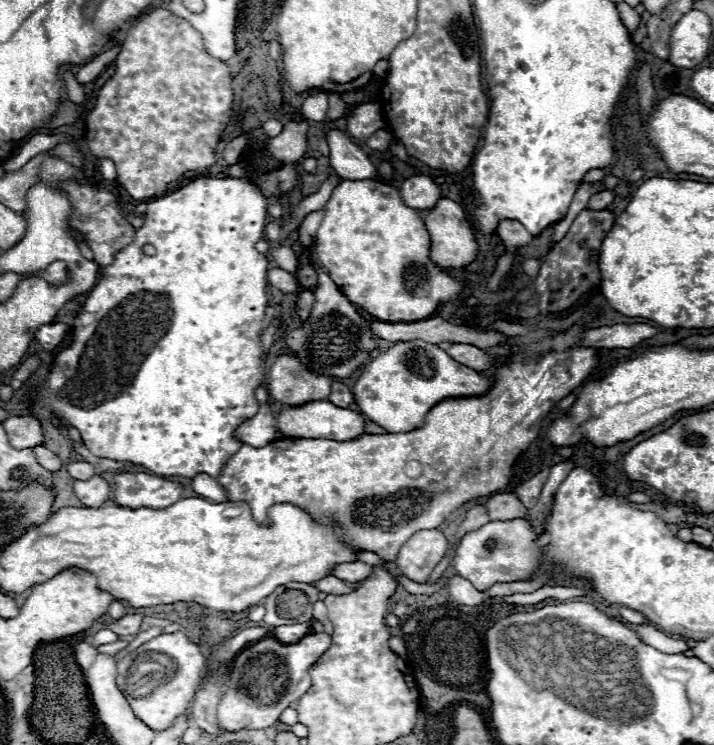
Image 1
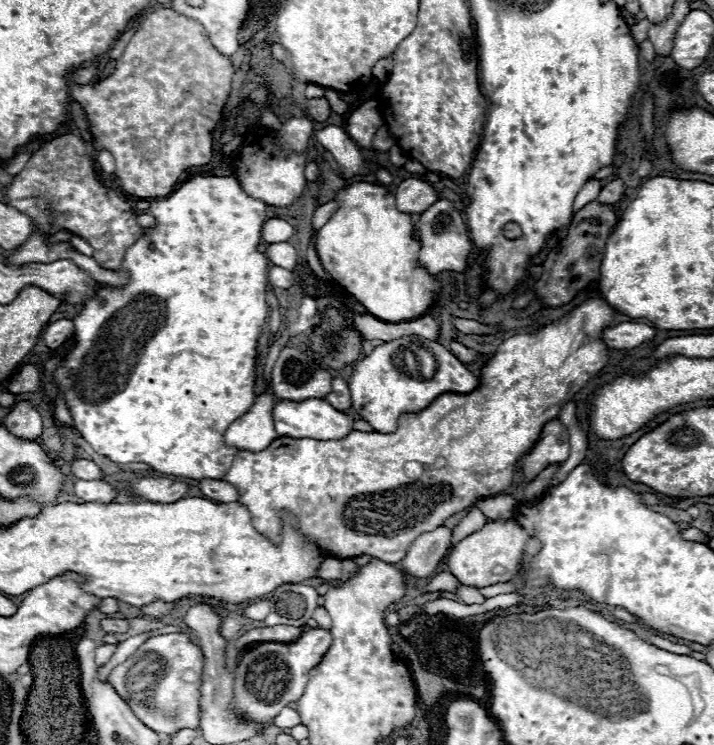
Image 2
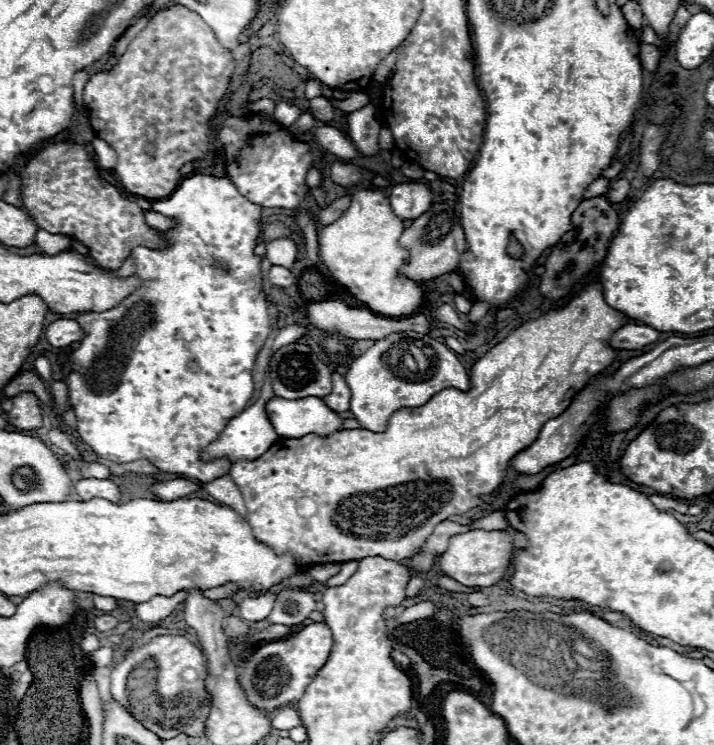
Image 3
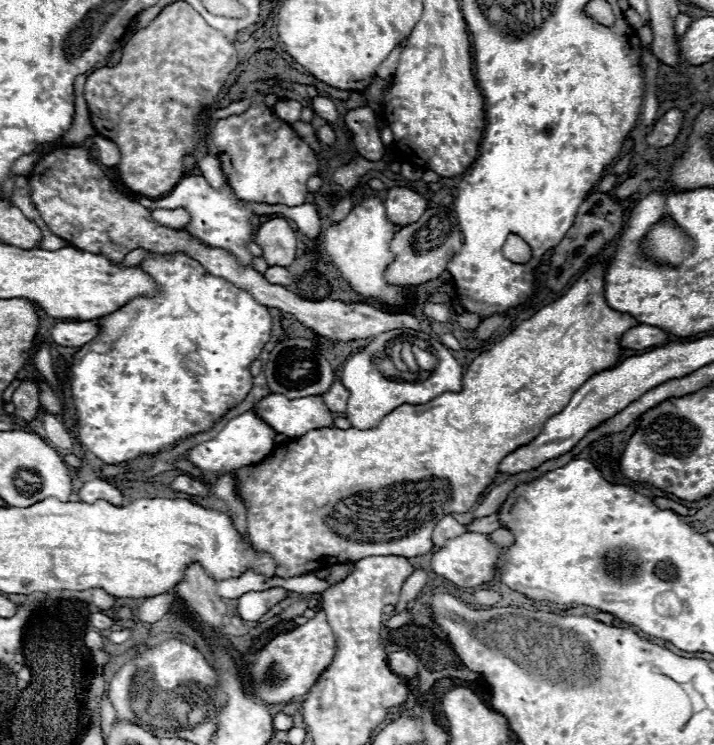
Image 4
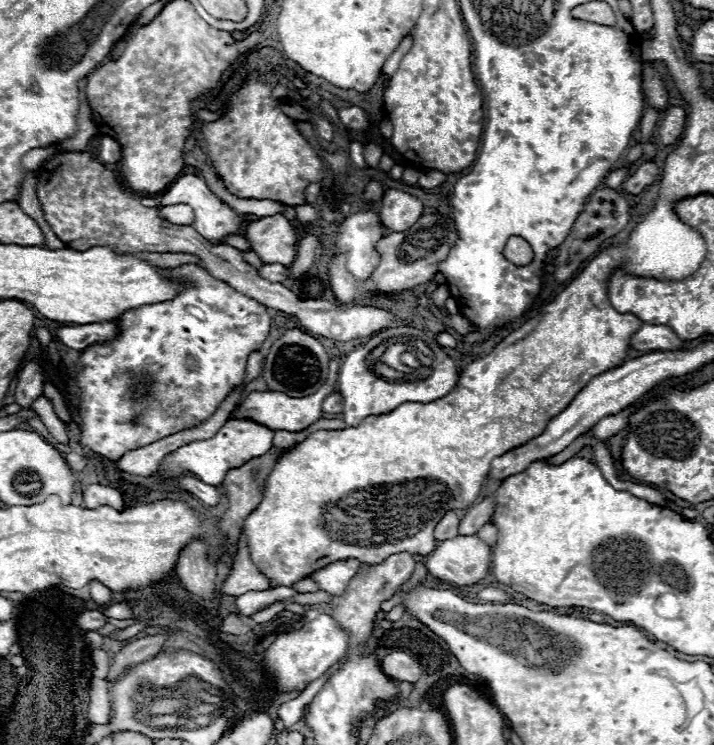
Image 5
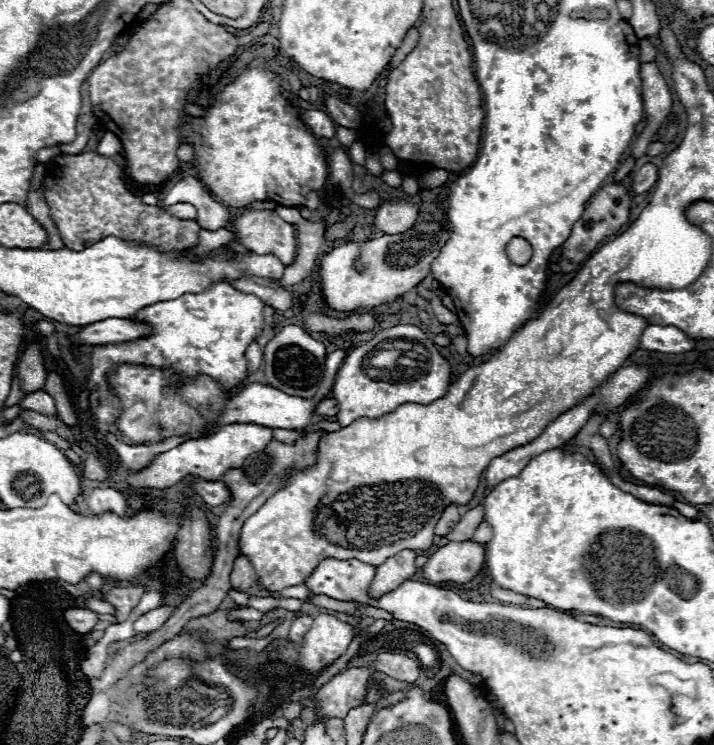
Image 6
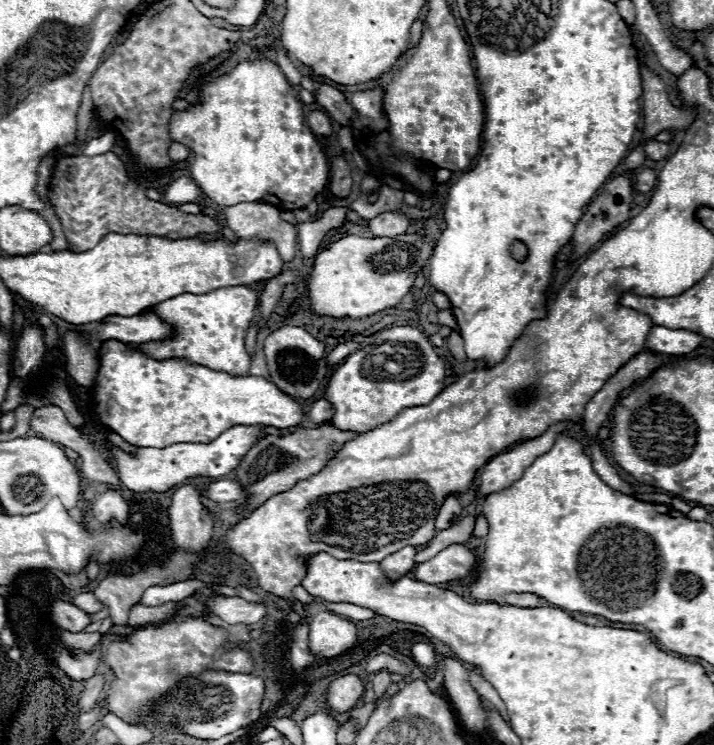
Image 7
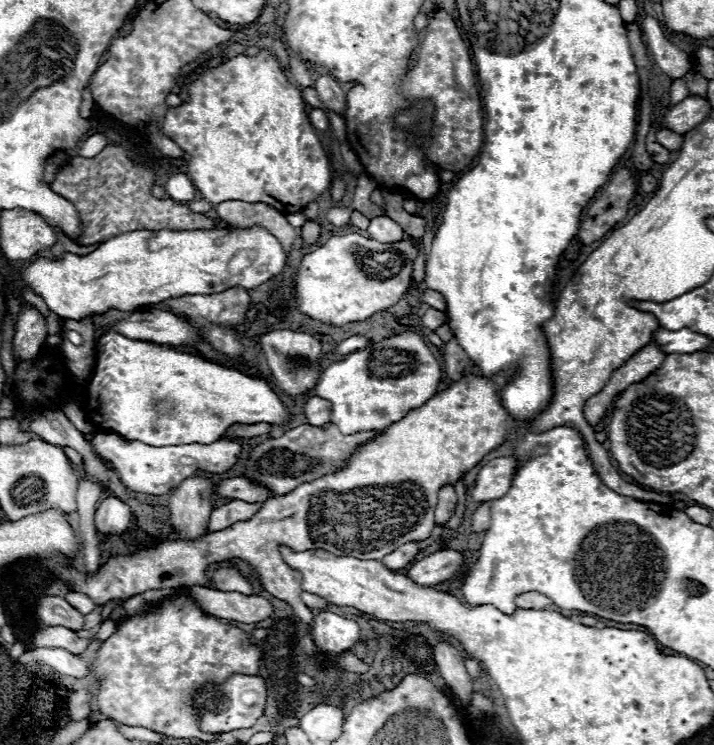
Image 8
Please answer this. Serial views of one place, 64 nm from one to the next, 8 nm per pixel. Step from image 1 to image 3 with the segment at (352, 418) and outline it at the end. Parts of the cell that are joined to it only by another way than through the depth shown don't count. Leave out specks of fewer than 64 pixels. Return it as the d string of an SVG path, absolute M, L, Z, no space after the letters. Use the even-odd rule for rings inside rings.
M274 396L266 402L266 414L278 436L286 438L302 438L310 432L326 436L342 430L342 418L322 398L286 400Z

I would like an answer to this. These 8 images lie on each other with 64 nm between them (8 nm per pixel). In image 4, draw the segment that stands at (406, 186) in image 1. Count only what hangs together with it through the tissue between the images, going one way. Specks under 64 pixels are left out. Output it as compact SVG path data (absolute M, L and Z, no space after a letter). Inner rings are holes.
M390 188L384 198L386 218L400 228L416 222L424 214L426 206L428 202L410 188Z

